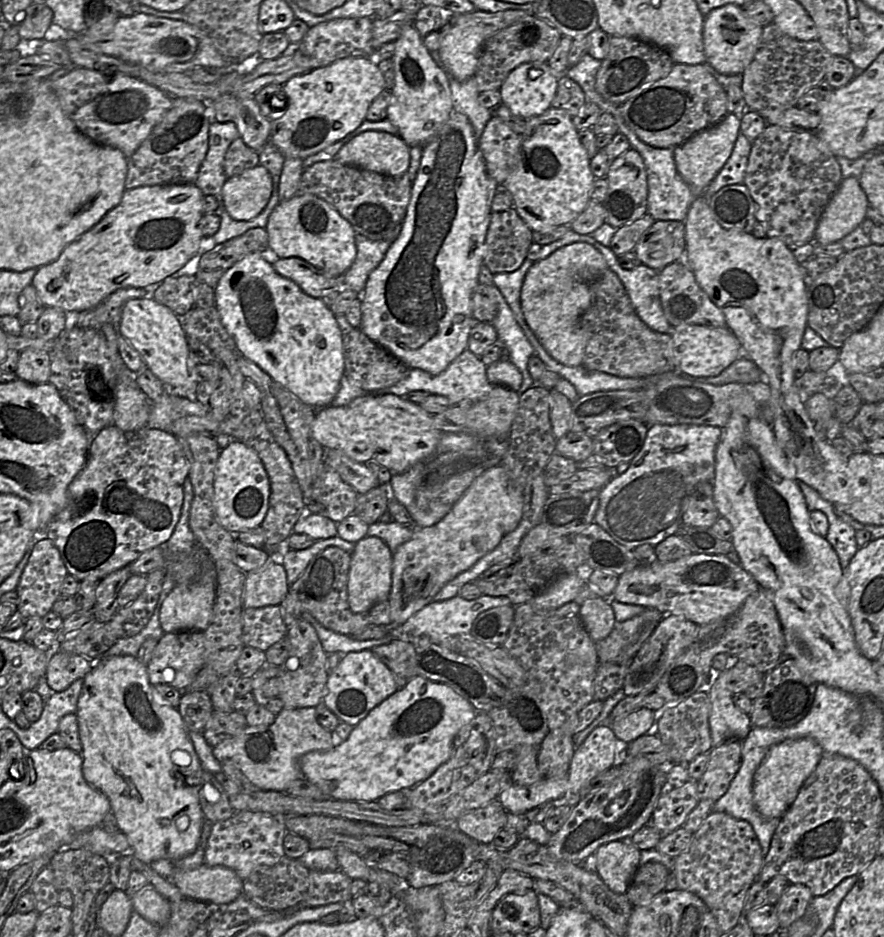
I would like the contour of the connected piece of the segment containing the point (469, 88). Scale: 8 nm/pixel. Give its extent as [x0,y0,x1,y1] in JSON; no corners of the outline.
[450,75,493,139]

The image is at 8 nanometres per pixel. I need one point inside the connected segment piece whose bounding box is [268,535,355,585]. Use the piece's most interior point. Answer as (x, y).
(295, 562)

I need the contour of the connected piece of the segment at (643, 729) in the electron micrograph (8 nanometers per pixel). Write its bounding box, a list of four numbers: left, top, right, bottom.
[610,708,659,744]

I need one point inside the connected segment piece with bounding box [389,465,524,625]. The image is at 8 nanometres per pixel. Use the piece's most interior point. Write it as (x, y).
(491, 507)

